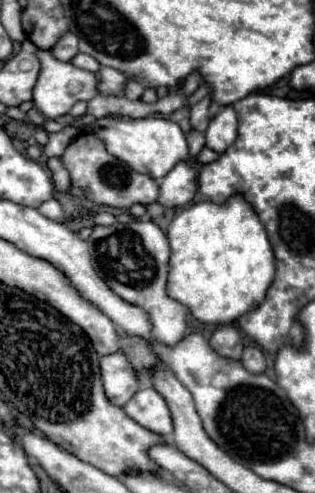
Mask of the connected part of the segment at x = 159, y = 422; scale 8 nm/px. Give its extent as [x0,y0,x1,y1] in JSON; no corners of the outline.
[123,386,173,438]

